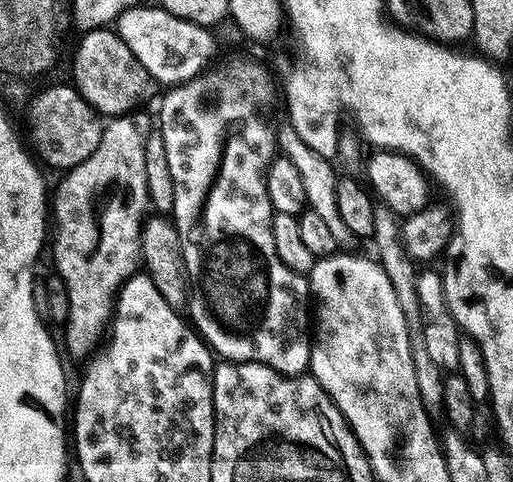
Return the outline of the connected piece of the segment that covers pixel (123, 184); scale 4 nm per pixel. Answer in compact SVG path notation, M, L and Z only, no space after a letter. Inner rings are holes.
M136 109L134 111L128 111L127 114L125 115L114 115L112 118L108 120L103 126L103 137L99 137L99 145L95 149L95 153L91 153L91 157L87 157L87 161L83 161L79 165L75 165L74 167L68 168L64 172L65 175L61 179L61 184L58 185L57 187L57 196L54 197L52 196L51 199L51 215L53 218L53 215L55 218L57 218L57 240L54 241L53 243L53 263L55 266L57 266L57 271L56 274L59 276L59 278L64 281L65 283L65 288L67 289L67 301L69 302L69 318L65 320L63 324L63 330L65 330L65 347L64 350L68 352L67 350L70 351L70 353L75 356L75 357L89 357L94 354L98 350L99 344L102 342L103 336L106 334L107 331L107 326L110 324L111 318L113 316L113 309L117 301L117 293L118 290L121 286L122 283L125 283L126 281L129 280L133 275L138 274L139 271L139 264L141 263L141 225L143 222L143 218L146 216L147 210L145 211L145 207L148 208L150 206L150 201L149 201L149 190L147 189L147 168L145 166L145 163L143 162L143 157L145 156L145 146L147 145L147 137L149 136L149 132L154 130L155 127L155 119L153 116L153 119L151 116L148 115L147 112L145 112L145 109Z

